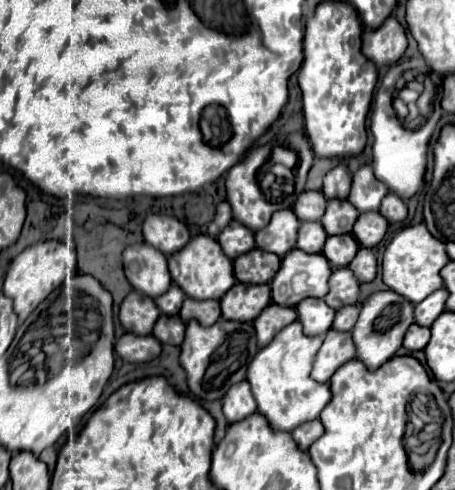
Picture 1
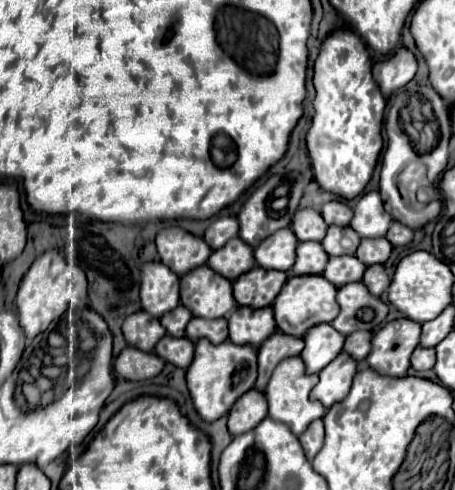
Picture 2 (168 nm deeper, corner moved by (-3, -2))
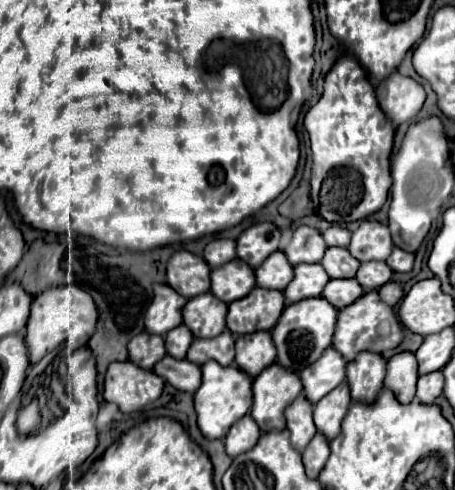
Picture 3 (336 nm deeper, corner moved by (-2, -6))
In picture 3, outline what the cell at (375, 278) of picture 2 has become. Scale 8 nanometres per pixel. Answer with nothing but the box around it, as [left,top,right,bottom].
[377,281,403,305]

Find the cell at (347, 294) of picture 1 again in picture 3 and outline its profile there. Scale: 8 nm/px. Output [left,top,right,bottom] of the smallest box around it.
[333,291,401,359]

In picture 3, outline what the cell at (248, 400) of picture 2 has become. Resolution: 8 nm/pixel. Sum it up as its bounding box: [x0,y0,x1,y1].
[225,415,261,457]

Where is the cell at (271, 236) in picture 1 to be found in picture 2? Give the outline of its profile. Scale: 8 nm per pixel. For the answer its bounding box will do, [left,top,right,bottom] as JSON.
[254,227,298,273]

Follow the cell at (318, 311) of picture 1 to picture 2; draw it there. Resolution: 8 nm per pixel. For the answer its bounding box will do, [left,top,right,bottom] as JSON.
[302,325,344,375]

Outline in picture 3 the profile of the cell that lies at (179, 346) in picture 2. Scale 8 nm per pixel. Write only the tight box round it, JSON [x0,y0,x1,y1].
[153,355,201,393]

